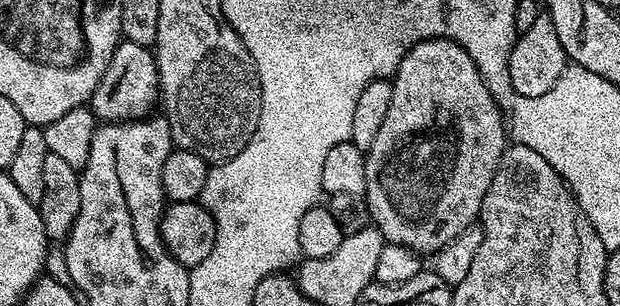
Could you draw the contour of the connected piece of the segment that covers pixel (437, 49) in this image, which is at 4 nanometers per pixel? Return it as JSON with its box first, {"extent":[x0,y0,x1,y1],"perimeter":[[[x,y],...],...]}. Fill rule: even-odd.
{"extent":[364,39,506,257],"perimeter":[[[421,39],[415,43],[402,57],[394,78],[391,80],[392,96],[390,97],[390,109],[386,109],[386,118],[378,129],[378,137],[374,137],[374,145],[364,156],[366,165],[366,189],[364,200],[368,202],[368,218],[382,233],[385,243],[402,245],[406,249],[415,251],[421,257],[431,256],[444,248],[462,229],[466,229],[471,223],[477,222],[480,214],[480,206],[486,197],[486,189],[490,189],[490,181],[494,181],[494,173],[500,164],[500,158],[506,146],[506,116],[494,101],[478,65],[464,49],[449,39]]]}

